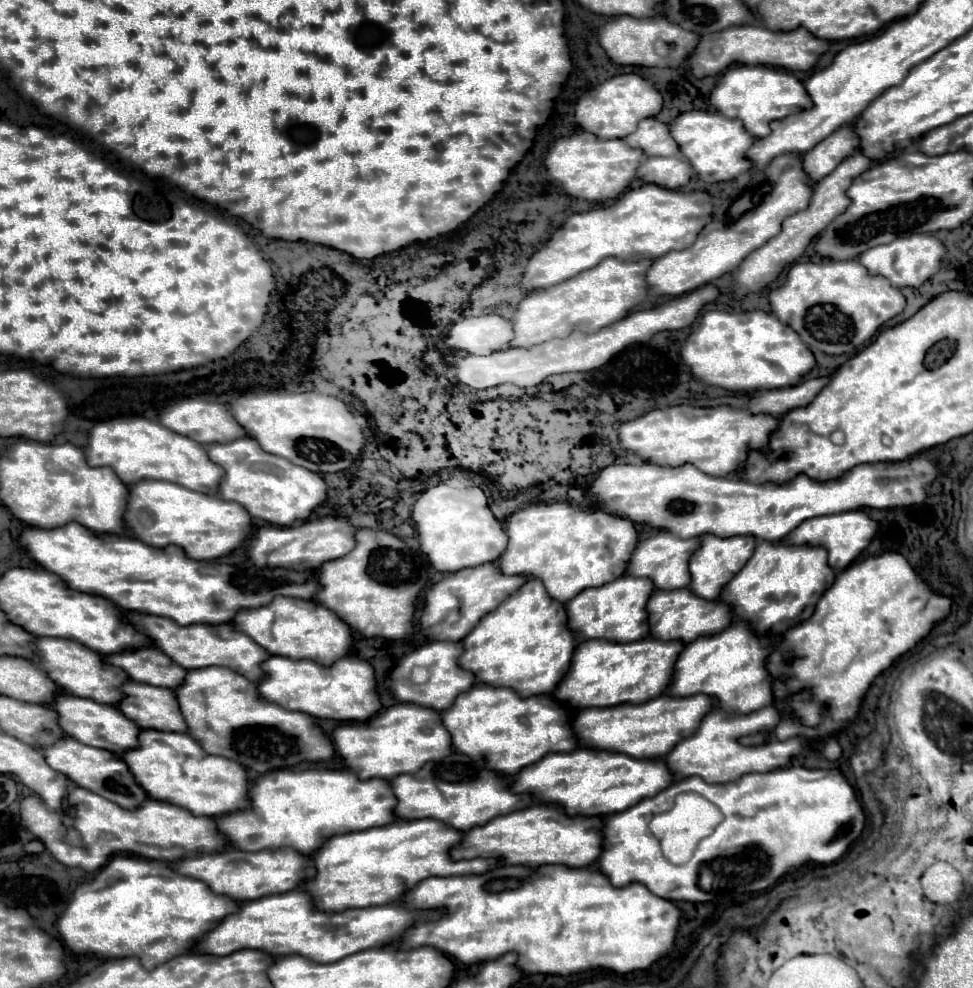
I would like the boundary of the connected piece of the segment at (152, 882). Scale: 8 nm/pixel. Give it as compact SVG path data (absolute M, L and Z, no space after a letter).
M116 855L90 884L76 888L72 902L58 918L58 932L66 946L76 954L94 954L100 958L138 956L146 968L154 968L174 956L192 952L194 946L216 928L224 916L236 912L236 908L240 908L240 902L214 894L204 882L178 874L172 864L164 860Z

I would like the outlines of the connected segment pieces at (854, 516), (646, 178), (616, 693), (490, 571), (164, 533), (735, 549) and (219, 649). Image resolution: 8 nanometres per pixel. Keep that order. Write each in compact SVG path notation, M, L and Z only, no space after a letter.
M854 510L854 512L840 512L840 514L828 514L828 516L818 516L818 518L810 518L806 522L802 522L796 530L792 530L786 538L788 544L812 544L812 546L824 546L828 550L828 562L832 568L836 570L844 570L846 566L850 566L856 556L866 550L866 546L872 542L872 538L876 536L880 524L876 520L872 520L868 514L864 514L862 510Z
M682 156L648 158L638 168L638 178L642 182L656 184L656 186L670 188L670 190L686 186L692 176L694 176L692 164L688 164L688 160L684 160Z
M646 636L636 642L610 642L610 640L584 640L578 644L572 668L558 684L554 698L572 708L606 708L624 702L642 704L666 692L674 676L674 664L684 650L680 640L660 640Z
M488 562L476 568L464 568L446 576L426 592L426 604L420 618L422 632L432 640L464 640L464 636L476 626L476 620L492 612L492 608L496 608L496 604L500 604L504 596L512 596L512 592L516 592L516 588L524 584L524 580L528 578L502 574L496 562Z
M142 480L130 486L126 524L130 534L146 544L156 548L174 544L194 560L214 560L242 546L250 532L252 518L240 508L240 504L220 500L220 496L194 492L174 482Z
M702 536L702 546L698 552L690 558L690 574L692 574L692 584L690 588L706 598L714 600L722 594L724 586L744 568L744 564L750 560L752 552L756 548L756 538L754 536L730 536L730 538L720 538L720 536Z
M130 612L128 620L144 632L154 646L158 646L164 654L168 654L176 664L180 664L186 670L196 668L208 668L208 666L226 666L242 676L246 676L252 682L260 682L264 676L264 670L260 668L264 660L268 660L270 652L266 652L260 644L256 644L250 636L236 630L232 624L222 626L208 626L208 624L192 624L192 626L180 626L170 618L162 616L150 616L140 612Z

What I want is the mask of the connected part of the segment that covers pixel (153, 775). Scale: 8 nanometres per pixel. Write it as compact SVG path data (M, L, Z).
M142 730L138 738L138 748L122 754L120 758L130 766L136 782L154 798L162 802L176 804L186 808L198 816L224 816L224 812L236 812L236 808L244 808L244 792L248 792L248 776L242 764L234 760L224 760L224 756L208 756L196 740L188 734L178 732L158 732L158 730Z

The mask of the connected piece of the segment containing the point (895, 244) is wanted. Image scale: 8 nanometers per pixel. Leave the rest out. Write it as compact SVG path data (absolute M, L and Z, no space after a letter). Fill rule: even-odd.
M912 234L912 236L902 236L900 240L892 240L890 244L870 248L868 252L864 252L864 256L860 256L860 262L868 268L870 274L880 274L880 276L888 278L892 282L892 286L918 288L940 270L942 258L944 258L944 244L936 236ZM936 264L938 264L938 268L936 268Z

